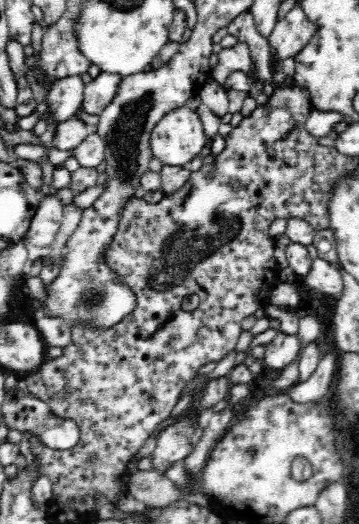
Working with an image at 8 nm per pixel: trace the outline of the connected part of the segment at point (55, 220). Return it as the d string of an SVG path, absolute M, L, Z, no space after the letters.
M49 195L42 199L25 235L31 245L45 247L53 243L61 227L63 207L61 200L56 196Z

